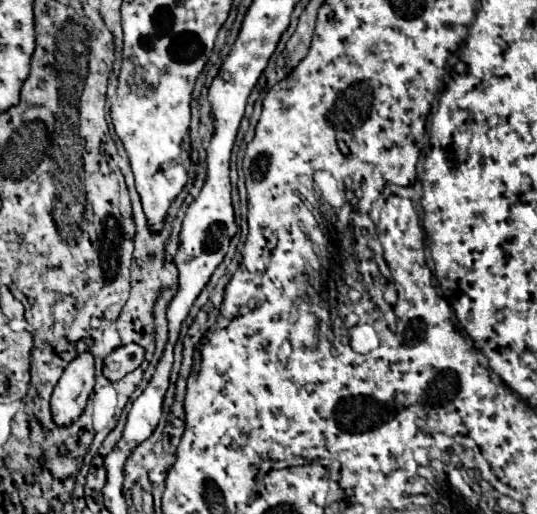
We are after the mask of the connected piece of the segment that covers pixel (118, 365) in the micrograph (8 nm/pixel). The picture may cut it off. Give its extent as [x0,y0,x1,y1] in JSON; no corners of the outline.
[103,344,145,382]

